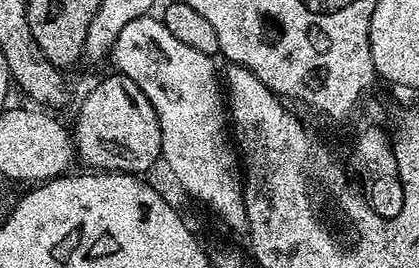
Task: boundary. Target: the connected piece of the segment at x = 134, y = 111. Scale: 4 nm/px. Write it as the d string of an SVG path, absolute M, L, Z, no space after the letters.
M118 71L113 72L113 77L104 77L84 97L80 105L80 114L76 117L76 129L71 130L72 140L76 147L76 157L84 160L89 170L92 171L115 171L117 173L130 173L144 175L155 161L159 162L162 157L162 131L158 123L158 115L142 95L138 83L130 78L123 77Z

